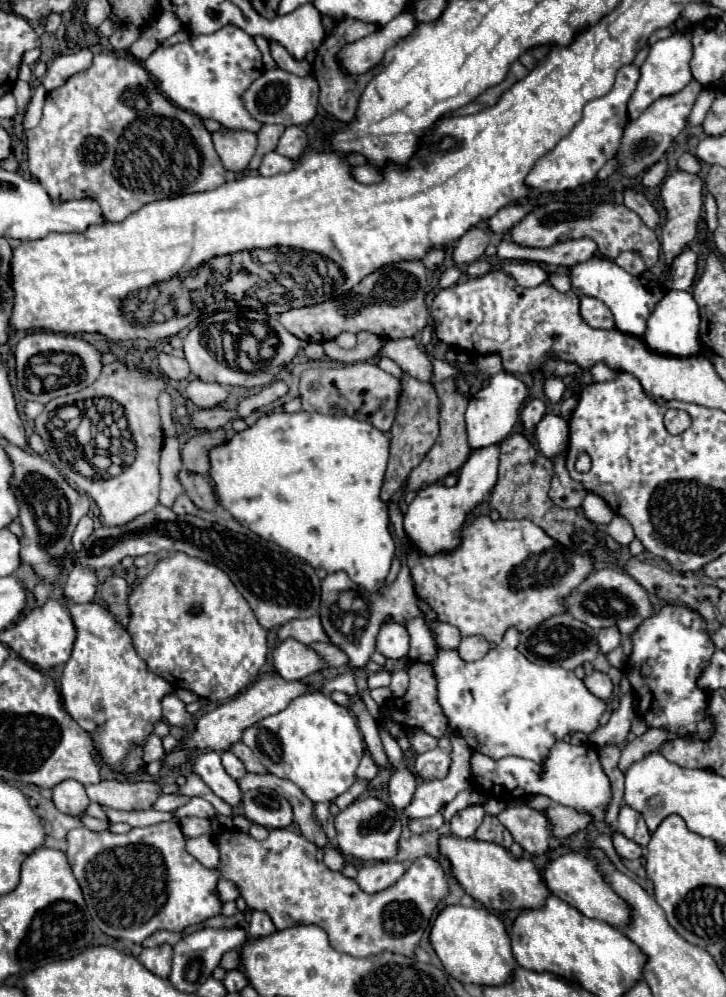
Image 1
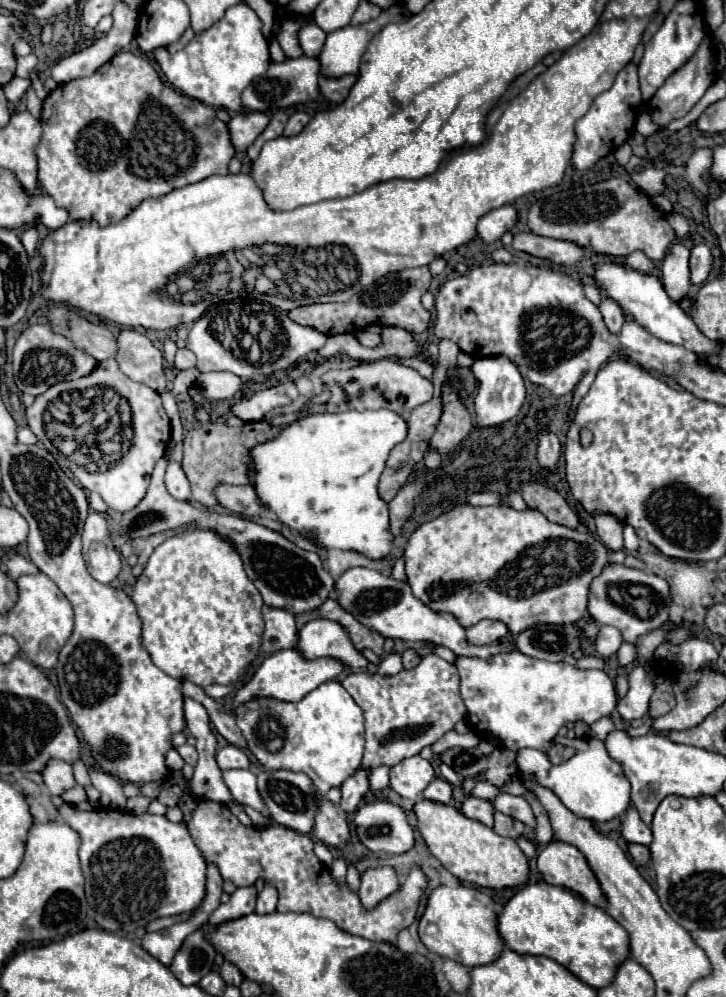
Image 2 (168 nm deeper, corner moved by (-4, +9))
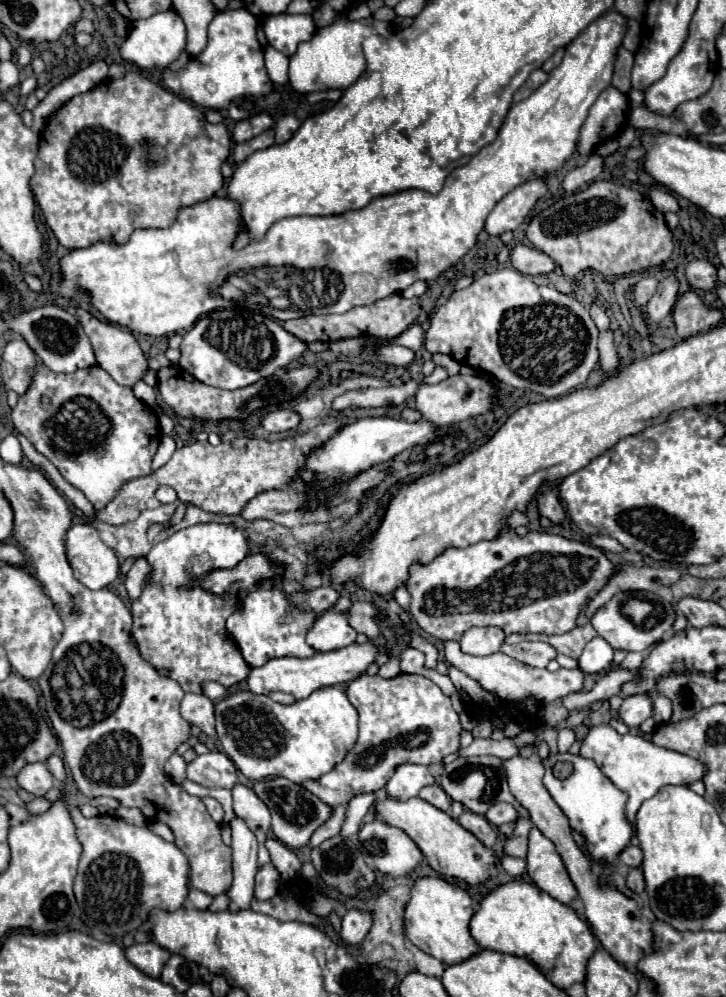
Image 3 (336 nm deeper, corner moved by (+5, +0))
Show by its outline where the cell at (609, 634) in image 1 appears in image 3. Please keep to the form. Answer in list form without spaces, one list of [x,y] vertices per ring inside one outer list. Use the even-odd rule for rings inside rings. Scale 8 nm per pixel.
[[[596,636],[586,644],[582,656],[578,658],[578,666],[590,676],[606,672],[608,668],[612,668],[612,646],[604,638]]]

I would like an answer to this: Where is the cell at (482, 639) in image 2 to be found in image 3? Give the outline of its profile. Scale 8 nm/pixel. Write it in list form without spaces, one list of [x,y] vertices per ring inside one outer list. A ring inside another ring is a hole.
[[[486,626],[486,628],[470,628],[462,640],[460,646],[466,654],[472,656],[488,656],[500,650],[504,642],[504,632],[502,628],[496,626]]]

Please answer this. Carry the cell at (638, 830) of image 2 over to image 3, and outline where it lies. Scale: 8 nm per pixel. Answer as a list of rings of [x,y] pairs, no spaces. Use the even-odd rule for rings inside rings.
[[[628,846],[628,848],[620,854],[620,862],[626,864],[628,868],[640,868],[640,866],[642,866],[642,860],[644,860],[642,850],[636,848],[636,846]]]

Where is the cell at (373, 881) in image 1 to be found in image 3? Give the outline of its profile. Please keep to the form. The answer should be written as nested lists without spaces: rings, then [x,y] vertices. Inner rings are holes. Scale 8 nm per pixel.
[[[350,910],[344,918],[342,918],[342,930],[340,930],[340,938],[346,944],[360,944],[364,940],[364,936],[368,934],[368,928],[372,926],[372,920],[368,920],[368,914],[360,912],[360,910]]]

